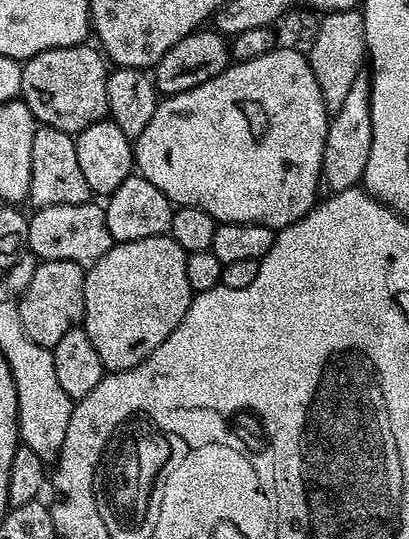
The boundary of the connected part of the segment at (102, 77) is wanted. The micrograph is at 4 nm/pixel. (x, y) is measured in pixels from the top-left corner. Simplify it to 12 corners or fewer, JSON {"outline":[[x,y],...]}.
{"outline":[[95,45],[38,52],[20,98],[75,136],[105,121],[110,70]]}

